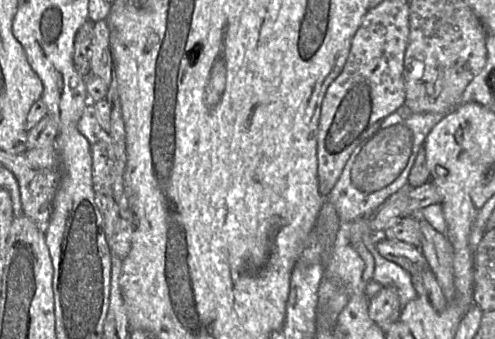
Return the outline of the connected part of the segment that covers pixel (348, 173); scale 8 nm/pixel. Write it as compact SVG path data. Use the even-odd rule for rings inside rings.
M406 105L382 120L377 121L366 133L360 144L355 148L348 159L337 183L328 194L327 200L334 206L341 222L351 222L350 241L363 243L374 259L374 273L372 281L382 286L393 287L400 299L401 309L409 301L418 297L418 293L412 283L411 274L398 263L383 257L377 250L377 243L386 238L383 231L374 231L370 228L368 217L371 216L392 194L408 184L408 176L414 164L419 150L434 126L439 123L446 114L441 113L414 113Z

